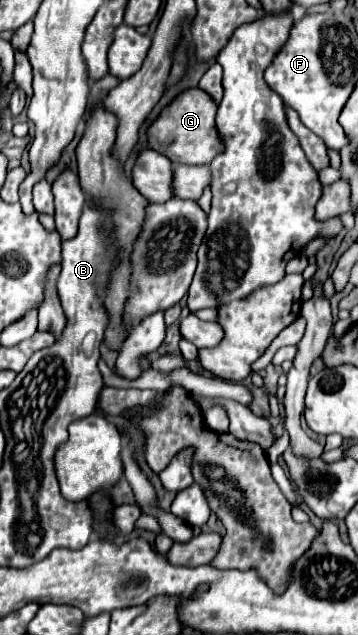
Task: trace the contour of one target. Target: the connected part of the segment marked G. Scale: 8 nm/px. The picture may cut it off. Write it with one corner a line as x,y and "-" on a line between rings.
186,89
172,103
168,103
160,115
150,123
148,147
166,155
172,163
186,163
186,165
208,165
216,151
220,151
220,139
216,139
216,105
204,91
200,89

